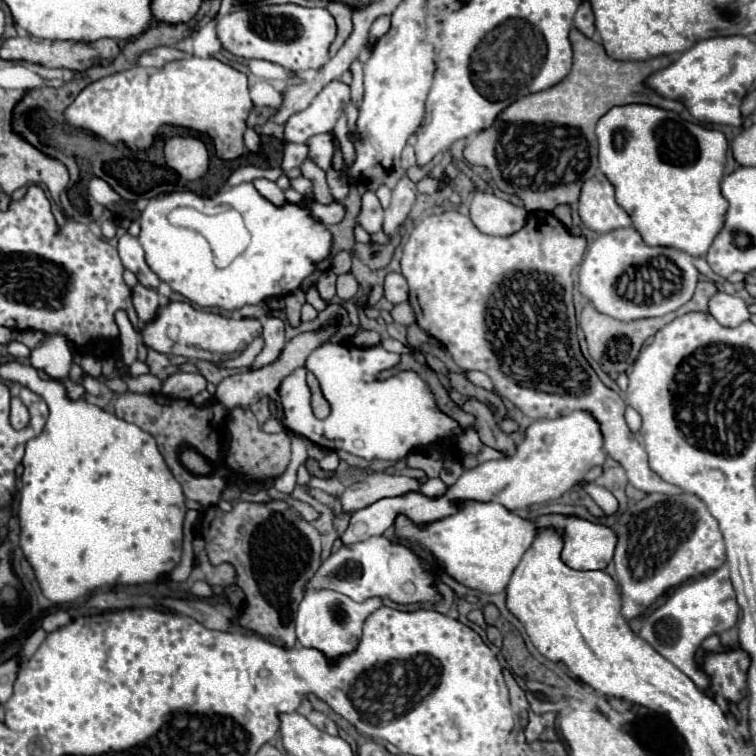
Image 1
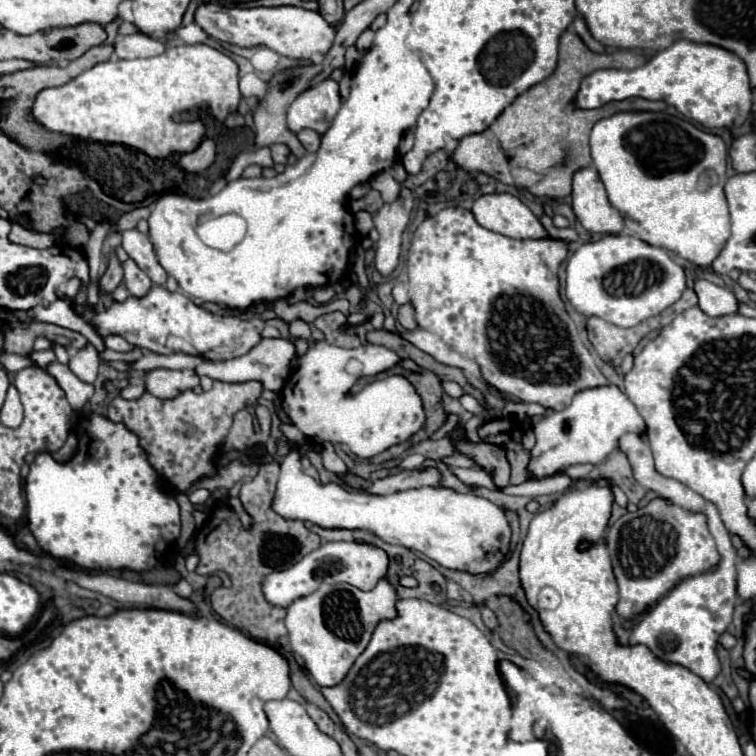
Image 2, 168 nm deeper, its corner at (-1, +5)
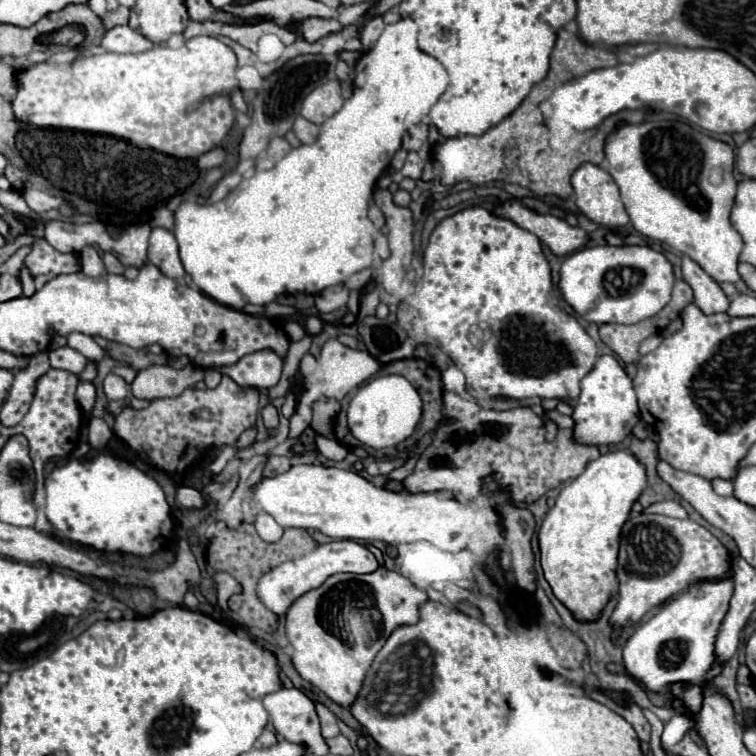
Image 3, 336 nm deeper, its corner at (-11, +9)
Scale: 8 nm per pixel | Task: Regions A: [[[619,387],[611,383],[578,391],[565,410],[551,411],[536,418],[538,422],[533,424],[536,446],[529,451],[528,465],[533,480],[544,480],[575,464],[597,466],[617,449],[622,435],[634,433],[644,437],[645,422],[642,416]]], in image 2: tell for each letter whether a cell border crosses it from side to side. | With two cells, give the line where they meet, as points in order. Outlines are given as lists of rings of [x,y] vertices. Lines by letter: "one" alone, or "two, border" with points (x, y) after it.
A: one

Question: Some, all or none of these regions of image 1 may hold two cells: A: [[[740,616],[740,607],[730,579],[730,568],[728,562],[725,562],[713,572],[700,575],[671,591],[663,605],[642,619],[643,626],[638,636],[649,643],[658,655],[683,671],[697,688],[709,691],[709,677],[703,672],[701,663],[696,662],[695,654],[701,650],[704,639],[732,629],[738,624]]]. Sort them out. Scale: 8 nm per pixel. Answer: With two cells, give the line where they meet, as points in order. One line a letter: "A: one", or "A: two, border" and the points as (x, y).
A: one

